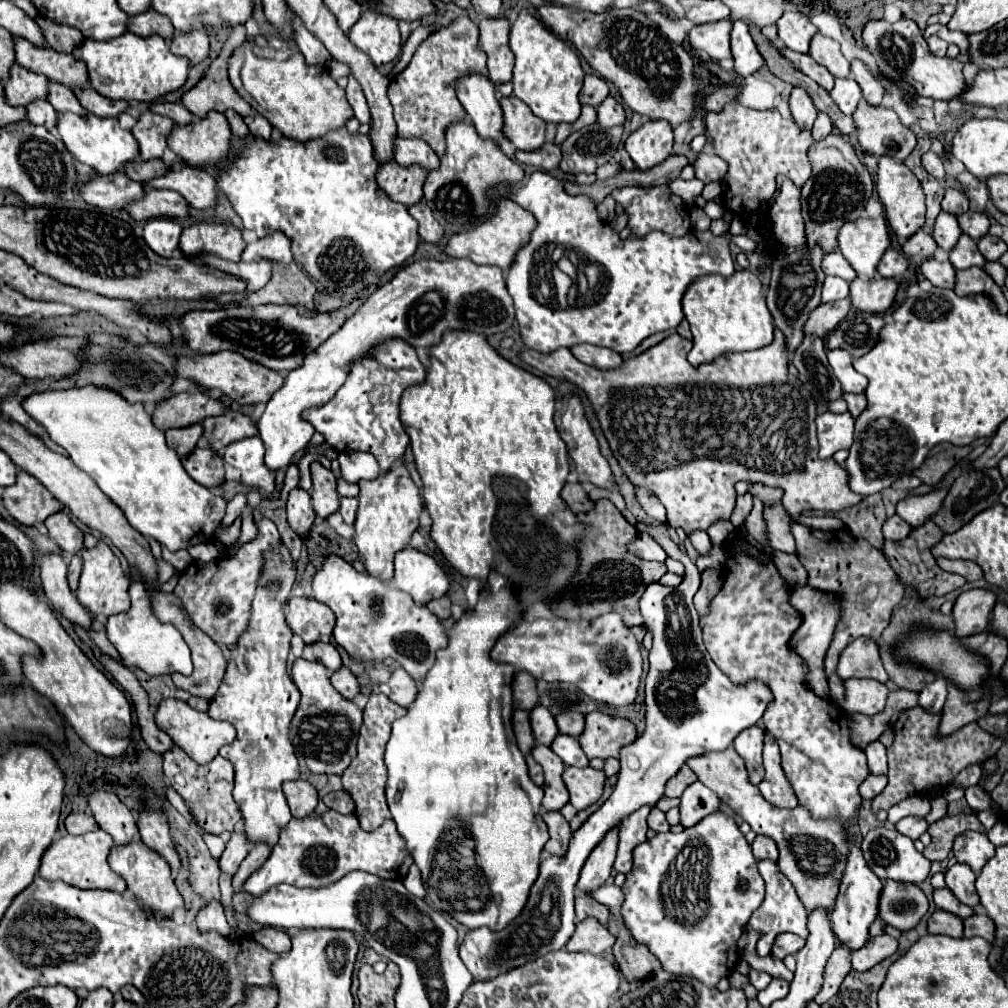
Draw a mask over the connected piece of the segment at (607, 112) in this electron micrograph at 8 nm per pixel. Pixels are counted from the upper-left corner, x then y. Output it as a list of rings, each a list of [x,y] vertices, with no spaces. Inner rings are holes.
[[[608,96],[596,110],[598,110],[598,124],[600,126],[614,128],[614,126],[624,124],[624,108],[612,96]]]

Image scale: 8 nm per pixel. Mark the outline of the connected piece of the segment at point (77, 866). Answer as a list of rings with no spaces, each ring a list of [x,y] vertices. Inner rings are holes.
[[[96,830],[96,832],[88,832],[82,836],[62,836],[58,840],[54,840],[50,844],[50,848],[44,852],[42,856],[42,864],[40,864],[40,876],[44,880],[62,880],[70,886],[76,888],[86,888],[86,890],[112,890],[112,892],[124,892],[126,890],[126,882],[108,866],[108,854],[112,850],[114,842],[110,838],[110,834],[106,834],[104,830]]]

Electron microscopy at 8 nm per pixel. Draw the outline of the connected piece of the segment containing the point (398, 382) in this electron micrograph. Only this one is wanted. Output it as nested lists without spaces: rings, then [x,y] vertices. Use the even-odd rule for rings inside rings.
[[[388,340],[378,346],[370,356],[352,364],[348,380],[336,392],[336,396],[324,408],[310,408],[304,412],[304,418],[314,424],[318,432],[324,434],[324,440],[338,452],[362,450],[376,456],[382,470],[388,470],[406,450],[410,438],[400,422],[400,398],[402,392],[414,384],[422,384],[426,370],[420,364],[416,350],[406,342]],[[380,362],[390,362],[382,366]]]

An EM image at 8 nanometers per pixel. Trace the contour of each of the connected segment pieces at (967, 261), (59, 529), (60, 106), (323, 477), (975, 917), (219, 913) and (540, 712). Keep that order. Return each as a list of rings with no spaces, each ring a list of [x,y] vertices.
[[[962,234],[956,248],[950,252],[950,262],[958,270],[964,270],[964,268],[970,268],[970,266],[984,268],[986,258],[982,258],[976,240],[972,240],[968,234]]]
[[[66,512],[52,514],[50,518],[46,518],[44,524],[48,528],[48,536],[52,540],[56,540],[56,544],[62,550],[66,550],[70,554],[76,554],[84,546],[84,534],[82,534],[82,530],[72,524],[72,520],[68,518]]]
[[[50,82],[48,102],[54,106],[56,112],[72,112],[72,114],[86,114],[86,110],[76,100],[74,92],[66,86],[58,86],[58,82]]]
[[[318,460],[310,464],[310,474],[312,474],[312,488],[308,490],[308,494],[312,496],[314,512],[320,518],[326,518],[328,514],[336,512],[340,506],[336,494],[336,476]]]
[[[976,912],[964,920],[964,936],[966,938],[980,936],[980,938],[986,938],[988,942],[992,942],[994,940],[994,922],[986,914]]]
[[[218,900],[208,902],[208,904],[196,914],[196,926],[198,926],[198,930],[202,930],[202,932],[210,932],[210,930],[216,930],[216,932],[220,932],[220,934],[230,932],[230,926],[228,926],[226,916],[224,916],[224,910],[222,910],[222,904],[220,904]]]
[[[542,704],[534,706],[534,710],[530,710],[530,726],[532,726],[532,734],[538,744],[548,746],[554,740],[554,736],[558,734],[554,716]]]

